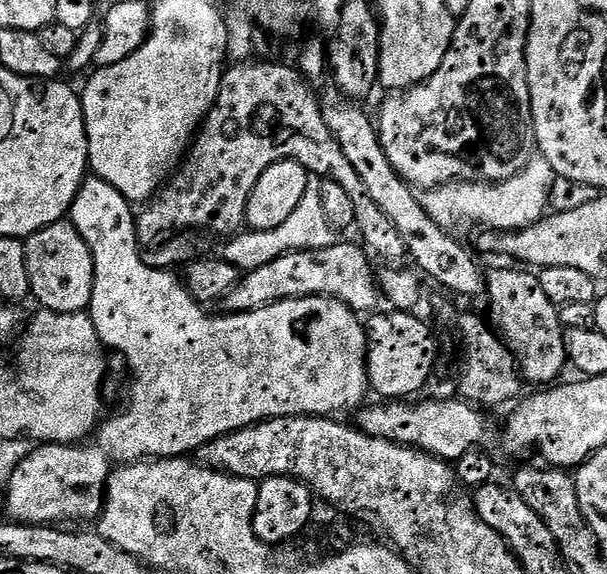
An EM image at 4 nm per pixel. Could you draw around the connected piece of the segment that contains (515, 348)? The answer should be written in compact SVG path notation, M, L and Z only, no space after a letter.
M515 268L519 269L495 269L486 274L485 297L486 300L491 300L489 321L503 338L507 348L515 354L522 376L526 380L528 377L529 380L536 381L539 384L536 386L543 387L558 382L559 372L568 368L567 333L563 320L559 318L560 306L554 305L549 295L545 295L538 276L526 268Z

